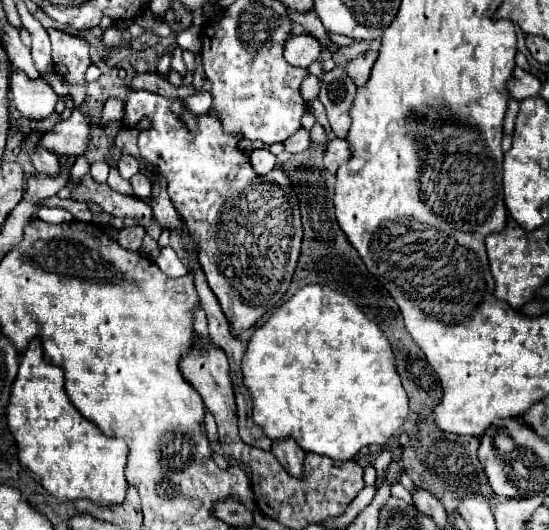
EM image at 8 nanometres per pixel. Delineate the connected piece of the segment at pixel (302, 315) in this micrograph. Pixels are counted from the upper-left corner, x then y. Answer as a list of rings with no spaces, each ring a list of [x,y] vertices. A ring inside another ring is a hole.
[[[306,285],[306,287],[302,287],[302,289],[298,289],[286,303],[282,303],[280,307],[278,307],[278,311],[274,311],[270,317],[268,317],[268,321],[264,323],[264,325],[260,325],[256,331],[254,331],[254,335],[252,335],[252,339],[250,339],[250,343],[248,343],[248,347],[246,347],[246,355],[244,355],[244,359],[242,359],[242,375],[244,375],[244,385],[246,385],[246,389],[250,391],[250,397],[252,397],[252,421],[264,431],[264,435],[268,435],[272,441],[282,441],[282,439],[286,439],[286,437],[292,437],[300,447],[302,447],[302,451],[306,451],[306,453],[316,453],[316,455],[326,455],[326,457],[330,457],[330,459],[336,459],[336,461],[350,461],[350,459],[354,459],[354,455],[362,449],[362,447],[366,447],[366,445],[372,445],[372,443],[376,443],[376,445],[380,446],[382,452],[375,461],[375,469],[377,473],[381,476],[385,470],[387,469],[389,463],[391,462],[391,453],[389,449],[386,448],[386,441],[390,439],[390,437],[394,437],[396,433],[398,433],[398,429],[400,429],[400,425],[404,423],[404,419],[406,419],[406,415],[408,415],[408,397],[406,397],[406,391],[404,391],[404,387],[402,387],[402,383],[400,383],[400,377],[398,377],[398,373],[396,373],[396,365],[394,365],[394,353],[392,353],[392,347],[390,347],[390,343],[388,343],[388,339],[386,339],[386,335],[376,327],[376,323],[374,321],[370,321],[346,295],[342,295],[340,291],[336,291],[336,289],[330,289],[330,287],[322,287],[322,285]]]

